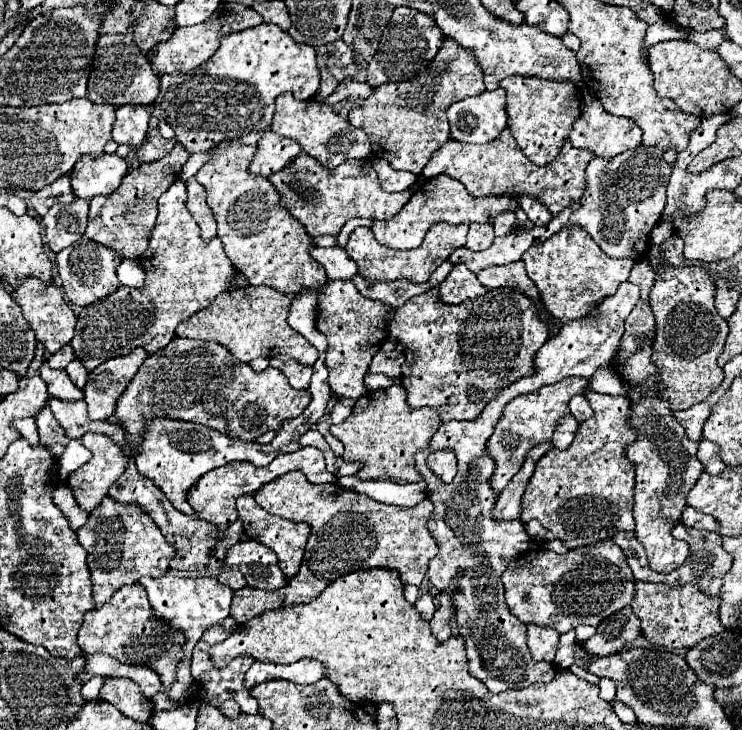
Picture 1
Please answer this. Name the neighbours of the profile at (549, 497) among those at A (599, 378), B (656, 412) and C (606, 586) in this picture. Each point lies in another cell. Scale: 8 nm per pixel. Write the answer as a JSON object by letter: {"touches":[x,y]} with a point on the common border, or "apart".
{"A":{"touches":[606,393]},"B":{"touches":[632,463]},"C":{"touches":[590,544]}}

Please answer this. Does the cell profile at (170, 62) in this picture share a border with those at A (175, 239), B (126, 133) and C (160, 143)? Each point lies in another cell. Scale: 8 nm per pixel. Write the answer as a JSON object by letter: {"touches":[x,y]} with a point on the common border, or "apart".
{"A":"apart","B":"apart","C":"apart"}

